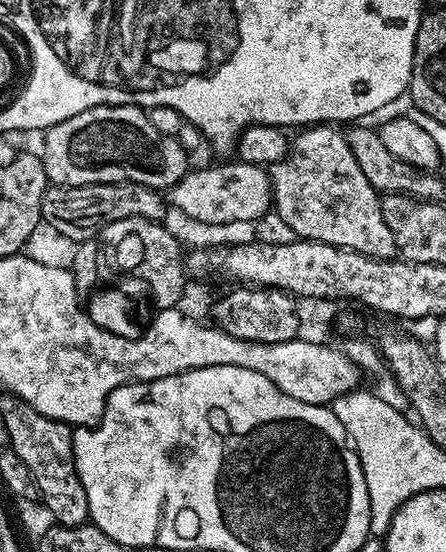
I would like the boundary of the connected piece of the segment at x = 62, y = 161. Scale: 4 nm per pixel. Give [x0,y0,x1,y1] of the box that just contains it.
[39,105,191,189]

